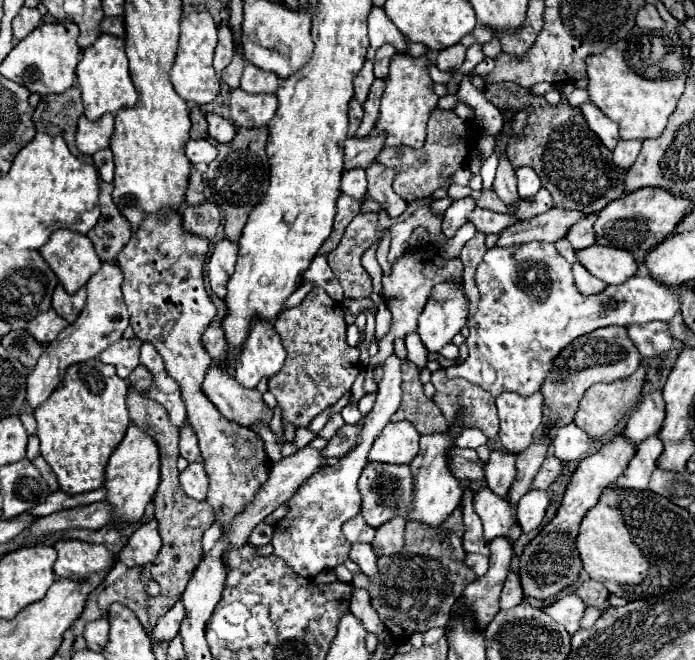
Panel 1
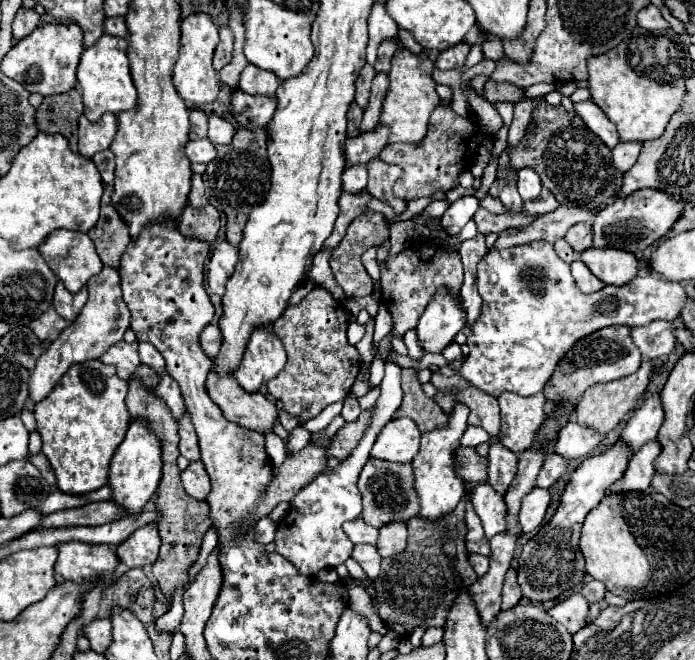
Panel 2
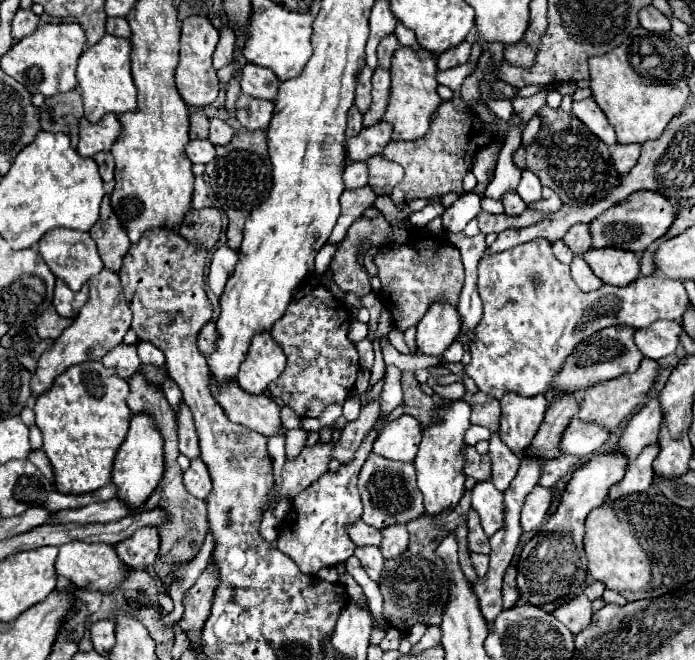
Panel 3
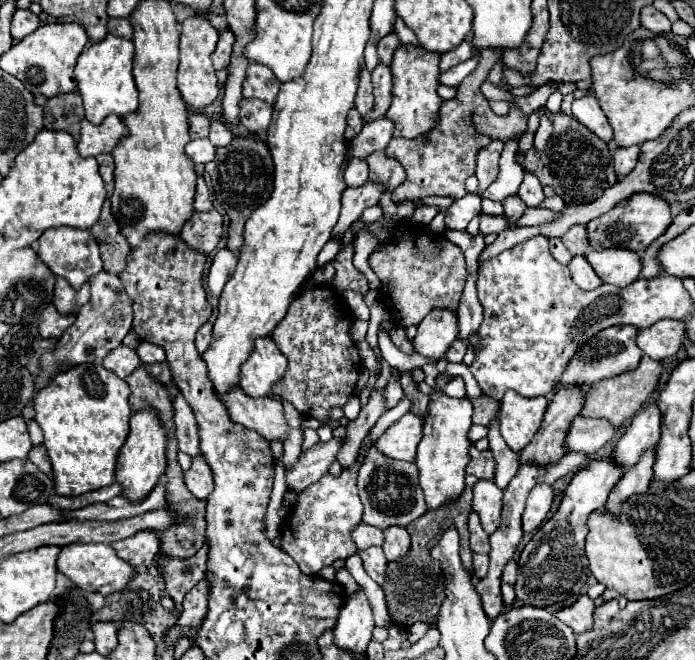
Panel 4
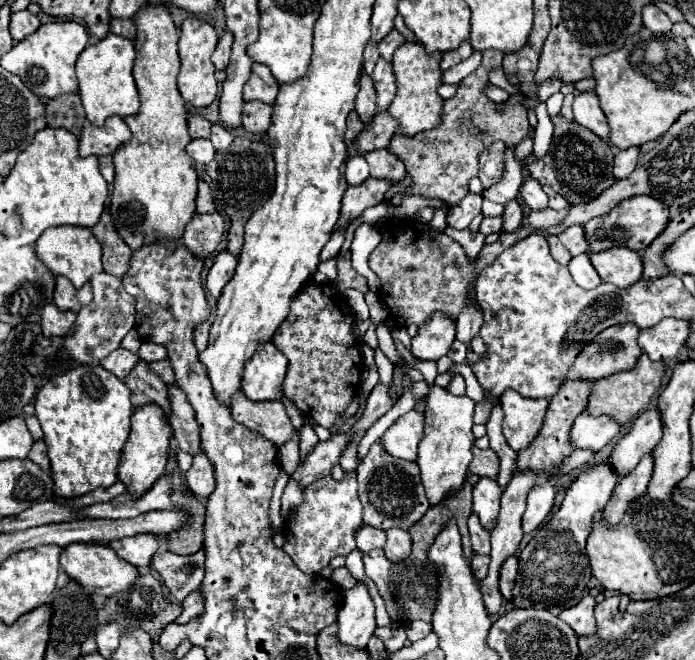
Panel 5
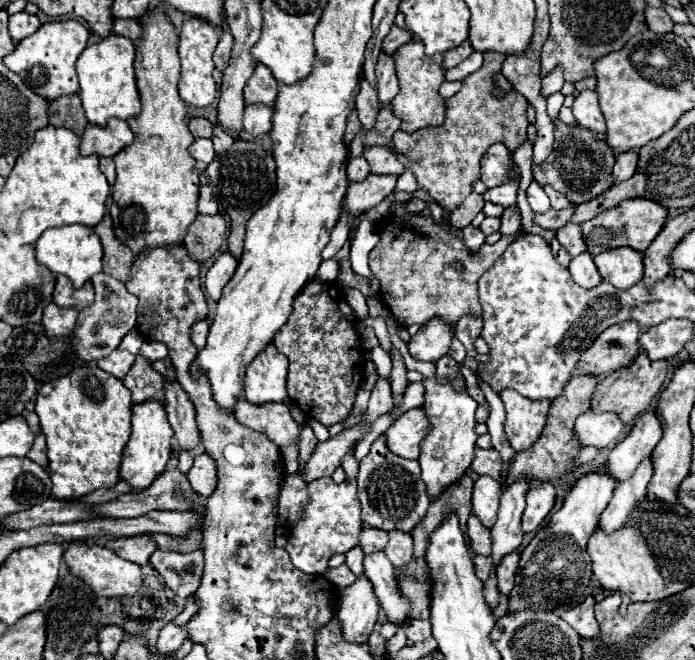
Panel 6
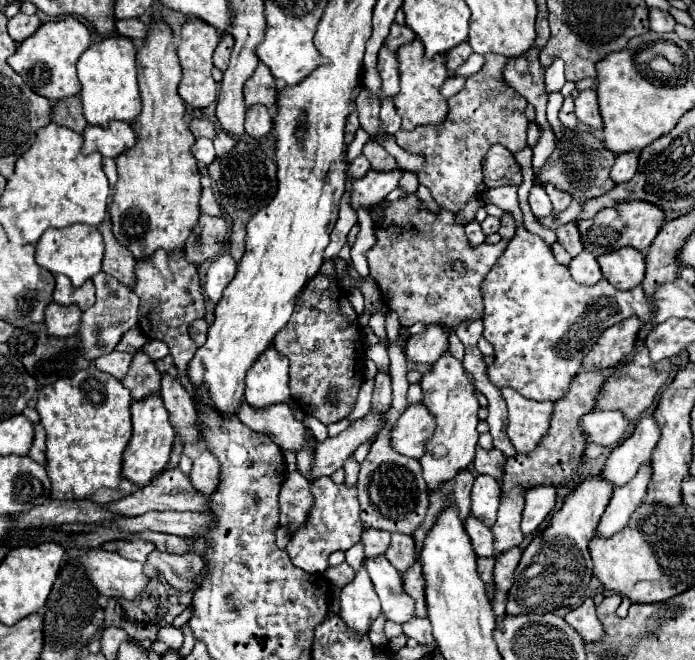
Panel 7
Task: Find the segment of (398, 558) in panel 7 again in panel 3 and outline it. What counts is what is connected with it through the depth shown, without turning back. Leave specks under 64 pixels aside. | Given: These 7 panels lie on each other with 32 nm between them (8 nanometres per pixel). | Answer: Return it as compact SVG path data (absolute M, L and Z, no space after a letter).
M392 524L390 528L382 528L382 542L380 550L384 558L396 558L408 548L408 530L404 524Z

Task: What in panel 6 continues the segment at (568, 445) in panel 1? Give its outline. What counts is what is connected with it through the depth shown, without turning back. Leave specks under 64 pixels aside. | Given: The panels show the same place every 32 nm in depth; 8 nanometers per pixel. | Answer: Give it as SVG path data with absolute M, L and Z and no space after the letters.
M584 412L576 418L574 426L574 436L578 444L584 446L594 446L594 448L604 448L618 440L626 430L626 424L618 420L616 414L604 412L604 414L590 414Z

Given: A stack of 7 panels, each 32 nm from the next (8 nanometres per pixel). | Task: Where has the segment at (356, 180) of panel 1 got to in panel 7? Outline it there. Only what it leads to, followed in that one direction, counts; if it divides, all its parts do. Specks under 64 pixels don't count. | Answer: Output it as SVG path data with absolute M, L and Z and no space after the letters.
M360 154L356 160L352 160L352 164L350 164L350 168L348 168L348 172L350 172L350 176L352 176L354 180L362 178L368 170L370 170L370 164L368 164L366 156L362 156L362 154Z

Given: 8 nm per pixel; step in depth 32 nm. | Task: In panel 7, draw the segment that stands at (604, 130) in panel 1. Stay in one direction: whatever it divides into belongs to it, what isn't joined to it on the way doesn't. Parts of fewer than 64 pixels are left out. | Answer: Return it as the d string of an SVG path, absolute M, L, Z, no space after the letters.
M582 90L580 92L580 96L574 100L574 114L582 124L590 126L592 130L604 128L600 108L598 108L598 98L596 98L594 90Z

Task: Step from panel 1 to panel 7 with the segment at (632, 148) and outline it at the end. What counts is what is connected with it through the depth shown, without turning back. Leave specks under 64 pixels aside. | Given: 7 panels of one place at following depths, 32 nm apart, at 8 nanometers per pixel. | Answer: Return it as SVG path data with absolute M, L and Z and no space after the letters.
M636 152L618 154L610 178L612 178L616 184L628 182L628 180L636 174L636 168L638 168L638 154L636 154Z

